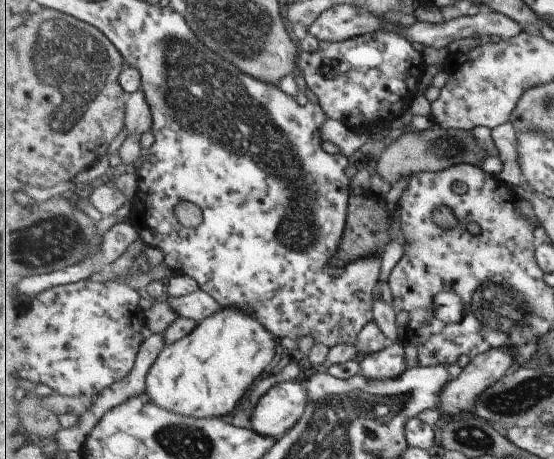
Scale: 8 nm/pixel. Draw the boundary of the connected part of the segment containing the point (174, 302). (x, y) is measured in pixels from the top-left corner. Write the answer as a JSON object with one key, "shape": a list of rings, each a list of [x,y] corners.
{"shape":[[[199,289],[181,297],[167,297],[169,307],[175,310],[178,317],[203,322],[206,318],[217,314],[223,307],[219,304],[218,299],[213,298],[207,291]]]}

